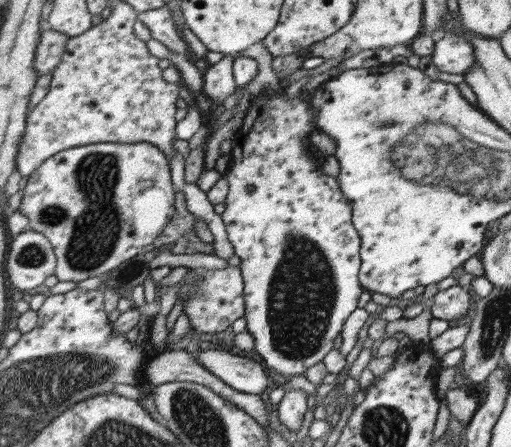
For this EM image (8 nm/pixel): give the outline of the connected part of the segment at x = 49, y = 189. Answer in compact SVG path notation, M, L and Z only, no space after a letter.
M144 141L137 143L92 143L91 145L72 147L71 149L60 151L47 158L33 174L28 176L27 185L22 190L23 197L21 197L21 206L18 210L29 219L30 224L28 227L33 231L42 233L51 243L56 255L54 274L57 276L58 281L85 281L89 277L101 276L112 269L118 268L124 261L143 252L143 247L151 245L157 235L165 229L165 226L175 213L176 192L172 184L168 157L158 147Z

